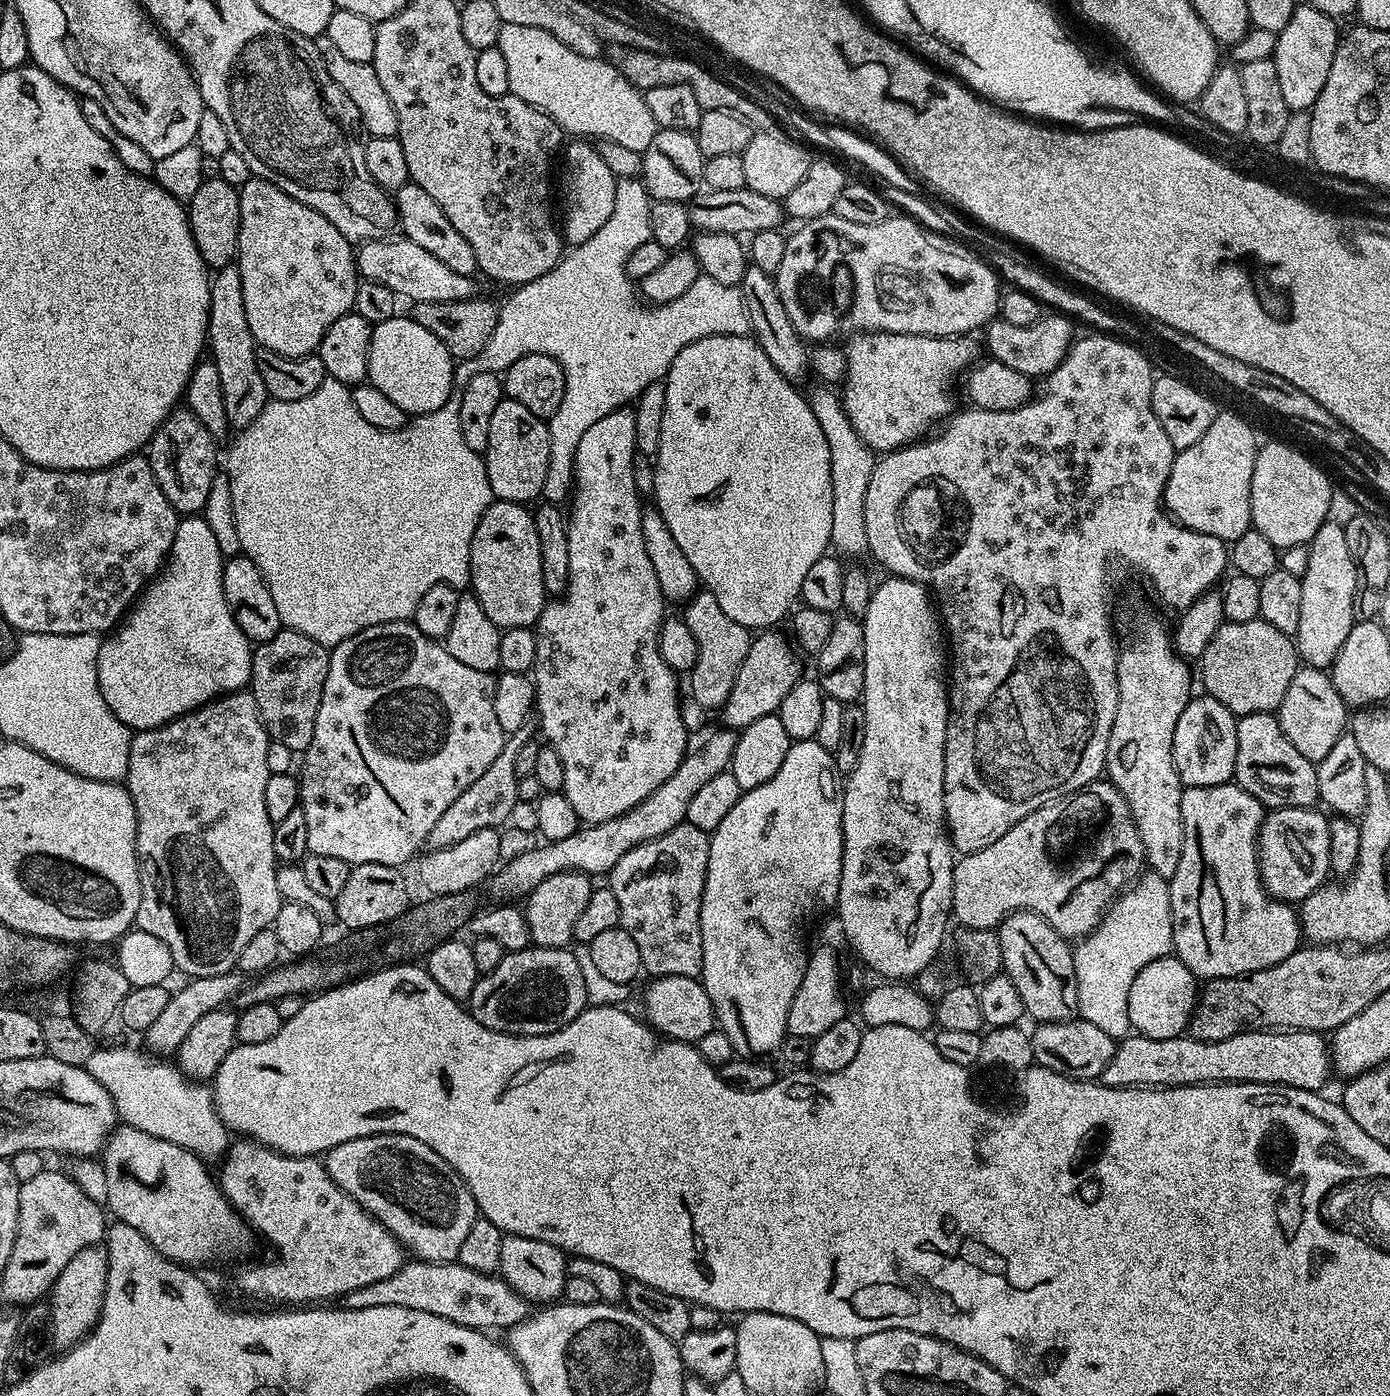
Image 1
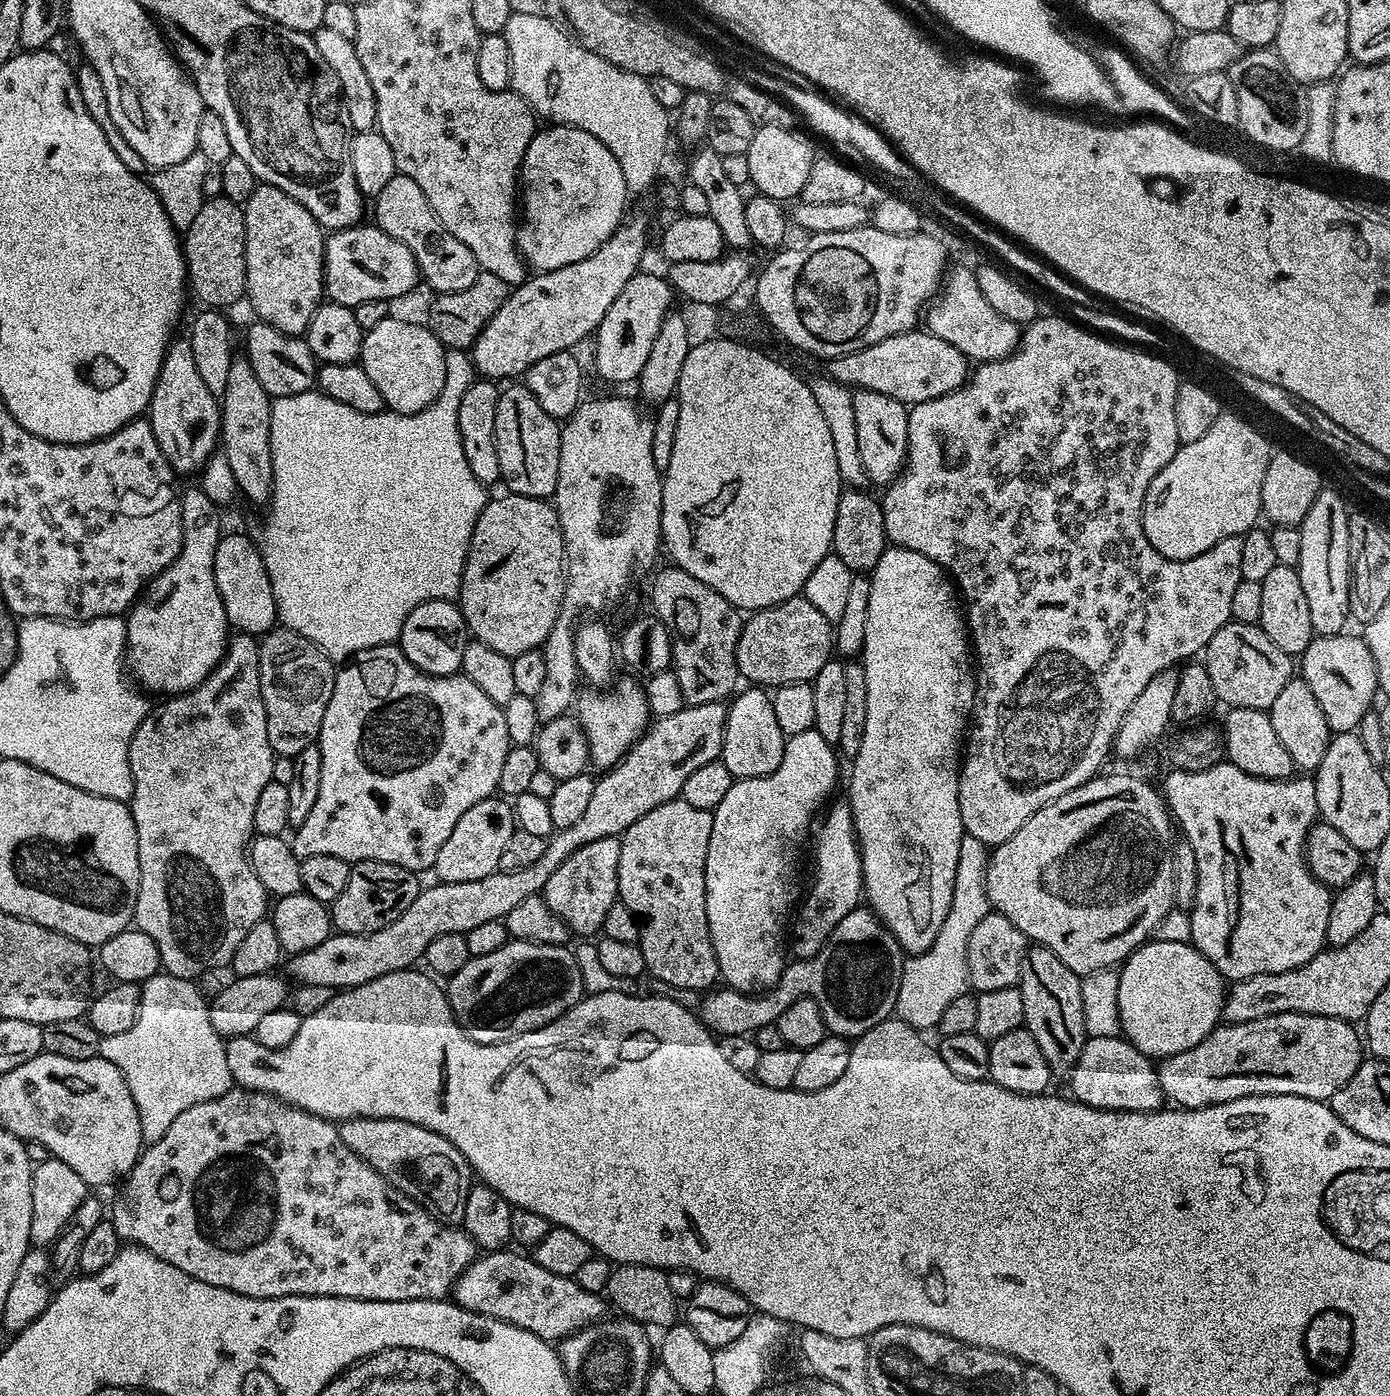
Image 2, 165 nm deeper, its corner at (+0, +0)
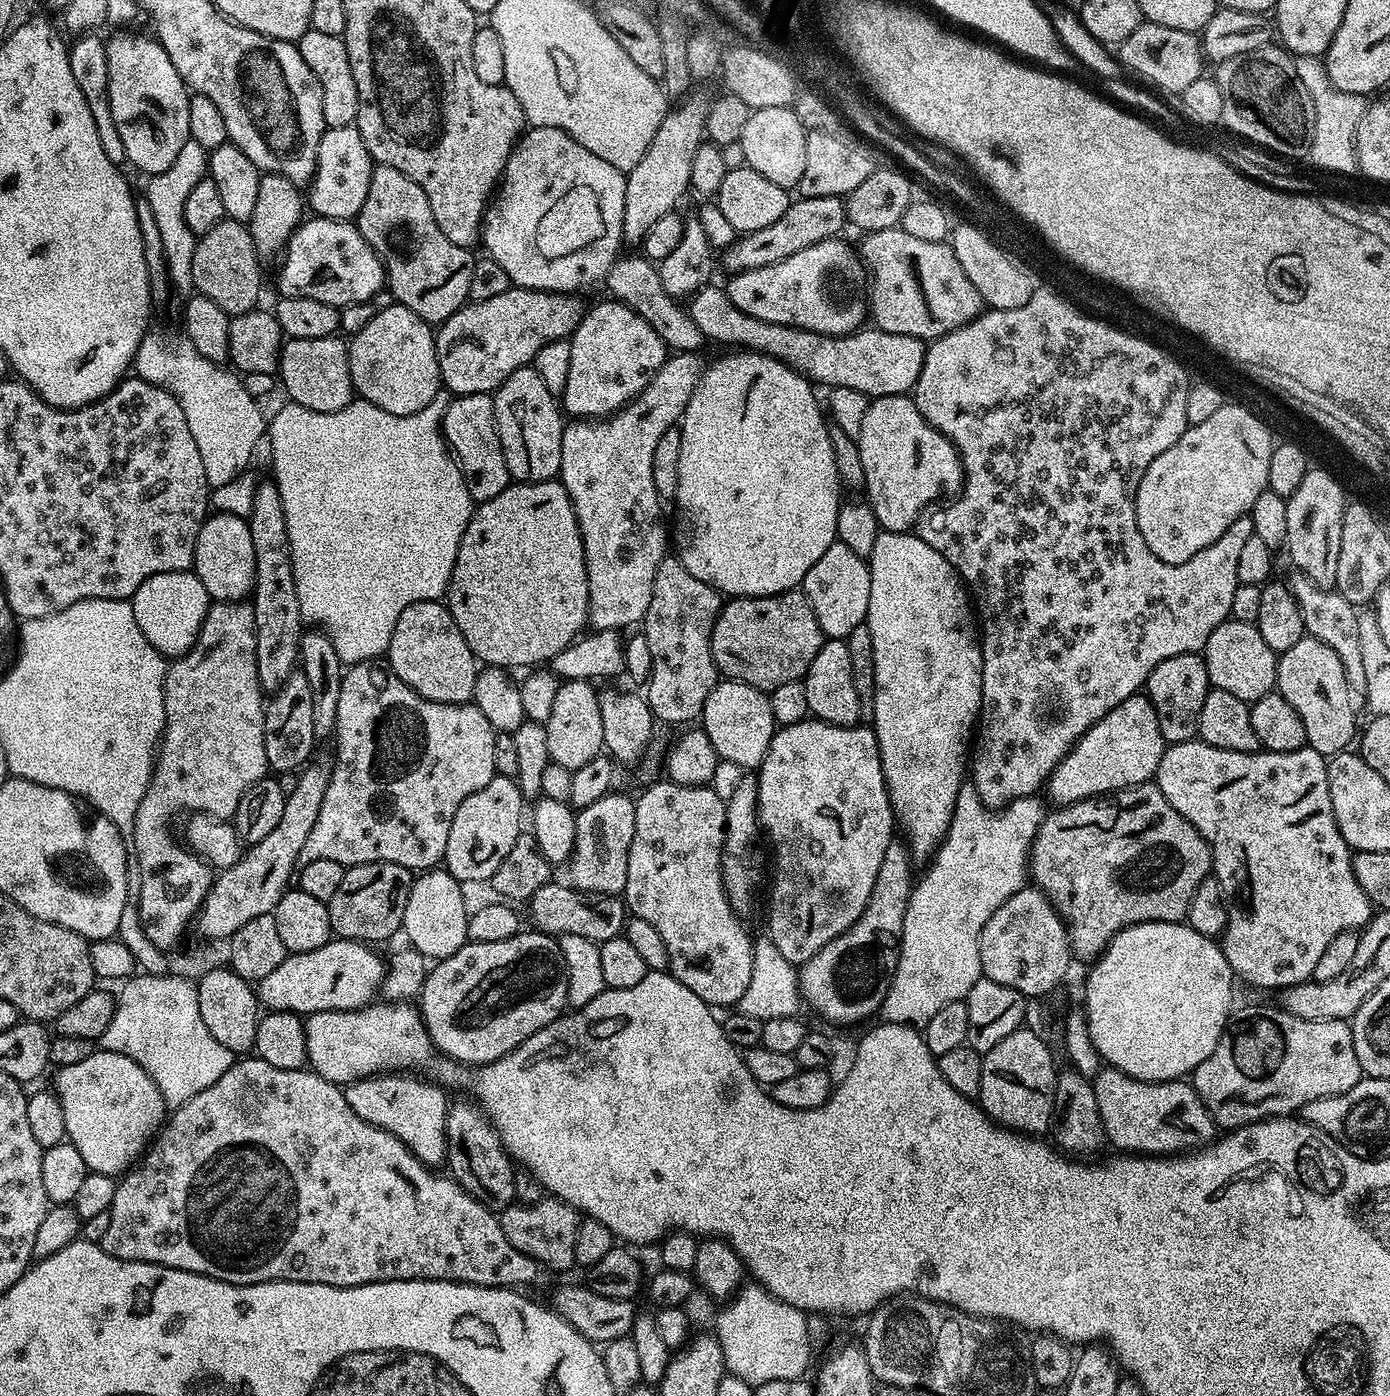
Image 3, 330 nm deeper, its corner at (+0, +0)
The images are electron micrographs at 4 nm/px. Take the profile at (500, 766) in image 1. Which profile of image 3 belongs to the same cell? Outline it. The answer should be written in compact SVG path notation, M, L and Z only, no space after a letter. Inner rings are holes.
M680 350L669 355L646 390L638 393L620 411L603 418L576 418L564 425L558 479L572 503L571 515L578 518L578 544L584 547L582 575L590 586L588 624L593 629L625 630L631 624L639 625L650 607L654 578L666 555L664 520L660 517L662 501L658 490L654 490L654 449L662 434L677 427L684 415L690 394L694 394L694 386L698 386L706 367L706 360L700 355L696 350Z

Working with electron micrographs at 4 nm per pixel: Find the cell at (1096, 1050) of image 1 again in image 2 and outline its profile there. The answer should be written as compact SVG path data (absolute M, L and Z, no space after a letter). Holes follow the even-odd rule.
M1123 1035L1110 1038L1088 1036L1082 1054L1072 1067L1071 1095L1081 1104L1114 1112L1158 1112L1165 1107L1166 1097L1158 1082L1157 1065L1138 1051Z

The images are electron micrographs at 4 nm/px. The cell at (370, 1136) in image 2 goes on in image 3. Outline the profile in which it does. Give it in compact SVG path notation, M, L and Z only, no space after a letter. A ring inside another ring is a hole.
M400 1072L364 1076L353 1084L343 1085L344 1097L358 1118L394 1134L394 1138L405 1144L424 1164L440 1166L448 1158L446 1118L450 1096L439 1083L431 1084L420 1076L423 1075Z

